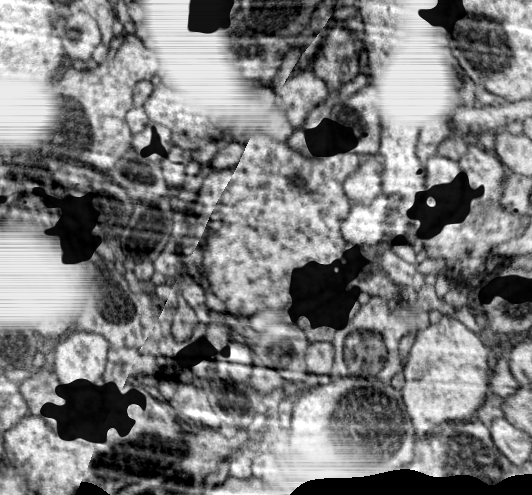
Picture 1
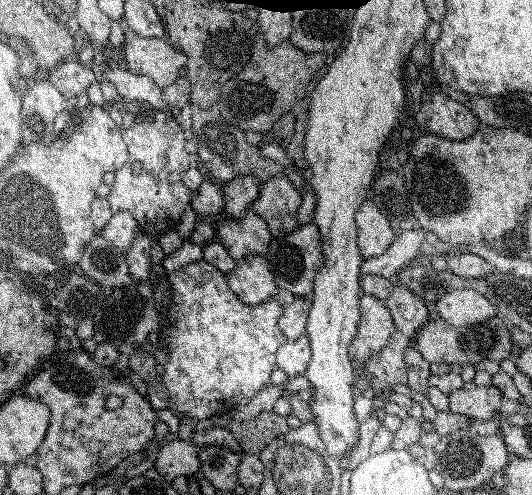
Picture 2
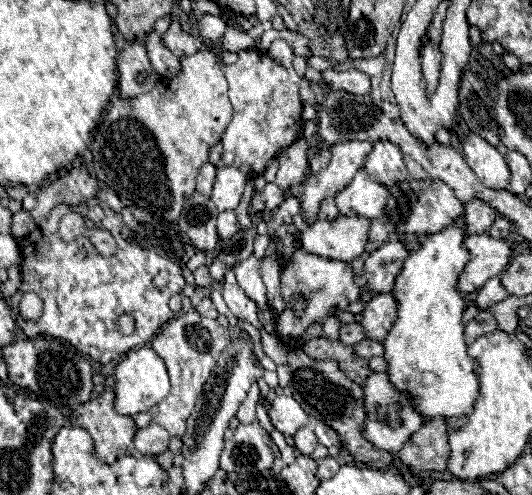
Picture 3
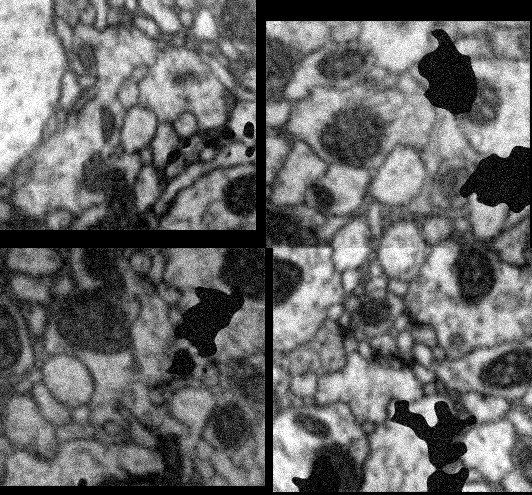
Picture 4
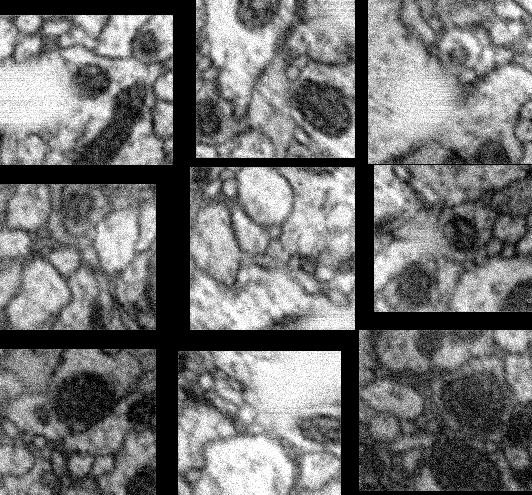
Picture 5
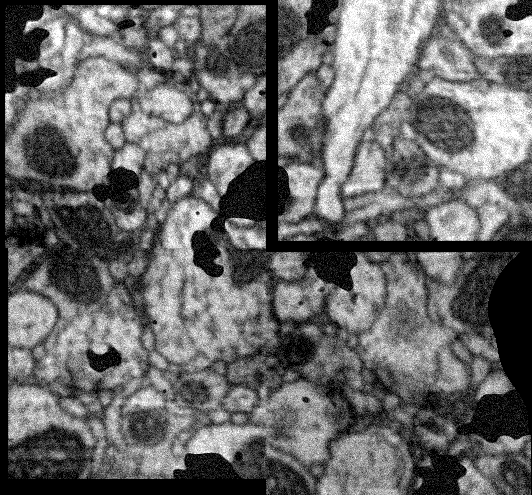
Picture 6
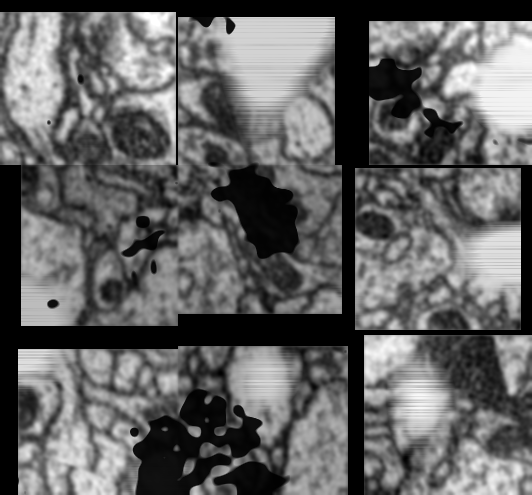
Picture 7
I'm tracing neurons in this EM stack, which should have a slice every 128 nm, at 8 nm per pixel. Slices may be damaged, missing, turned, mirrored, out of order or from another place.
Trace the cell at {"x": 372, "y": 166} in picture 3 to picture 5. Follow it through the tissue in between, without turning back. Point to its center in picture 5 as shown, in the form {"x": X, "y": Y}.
{"x": 147, "y": 479}

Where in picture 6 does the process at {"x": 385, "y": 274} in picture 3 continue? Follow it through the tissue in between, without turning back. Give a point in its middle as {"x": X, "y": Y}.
{"x": 288, "y": 265}

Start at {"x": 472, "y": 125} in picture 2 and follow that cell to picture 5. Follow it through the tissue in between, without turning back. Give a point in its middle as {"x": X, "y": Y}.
{"x": 323, "y": 41}

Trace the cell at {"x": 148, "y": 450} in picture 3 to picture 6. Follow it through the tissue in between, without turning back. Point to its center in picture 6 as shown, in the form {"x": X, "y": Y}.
{"x": 19, "y": 363}

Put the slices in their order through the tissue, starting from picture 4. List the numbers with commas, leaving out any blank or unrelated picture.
4, 5, 6, 1, 2, 7, 3

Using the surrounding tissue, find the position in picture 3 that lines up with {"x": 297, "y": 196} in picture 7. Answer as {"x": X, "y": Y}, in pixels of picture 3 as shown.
{"x": 364, "y": 19}

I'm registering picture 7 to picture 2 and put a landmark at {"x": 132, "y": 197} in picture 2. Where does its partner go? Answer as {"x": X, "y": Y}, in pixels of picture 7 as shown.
{"x": 380, "y": 33}

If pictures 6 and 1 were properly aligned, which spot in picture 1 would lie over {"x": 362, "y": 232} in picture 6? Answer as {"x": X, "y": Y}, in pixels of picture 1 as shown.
{"x": 429, "y": 148}

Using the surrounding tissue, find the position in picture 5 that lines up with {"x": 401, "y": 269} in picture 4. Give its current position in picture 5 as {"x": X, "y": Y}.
{"x": 28, "y": 324}

